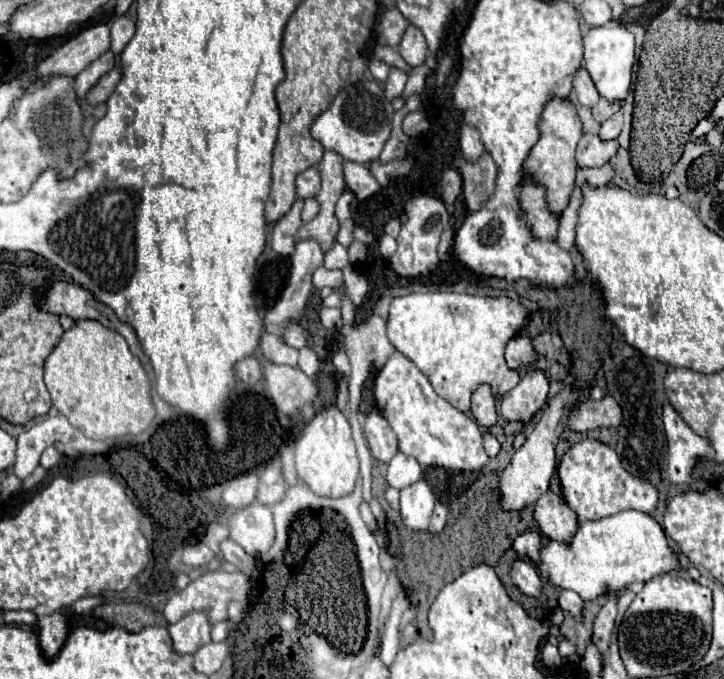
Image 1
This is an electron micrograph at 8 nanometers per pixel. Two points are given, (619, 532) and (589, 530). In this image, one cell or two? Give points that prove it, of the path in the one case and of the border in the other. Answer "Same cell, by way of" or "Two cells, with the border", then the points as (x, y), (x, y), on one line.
Same cell, by way of (588, 527)

